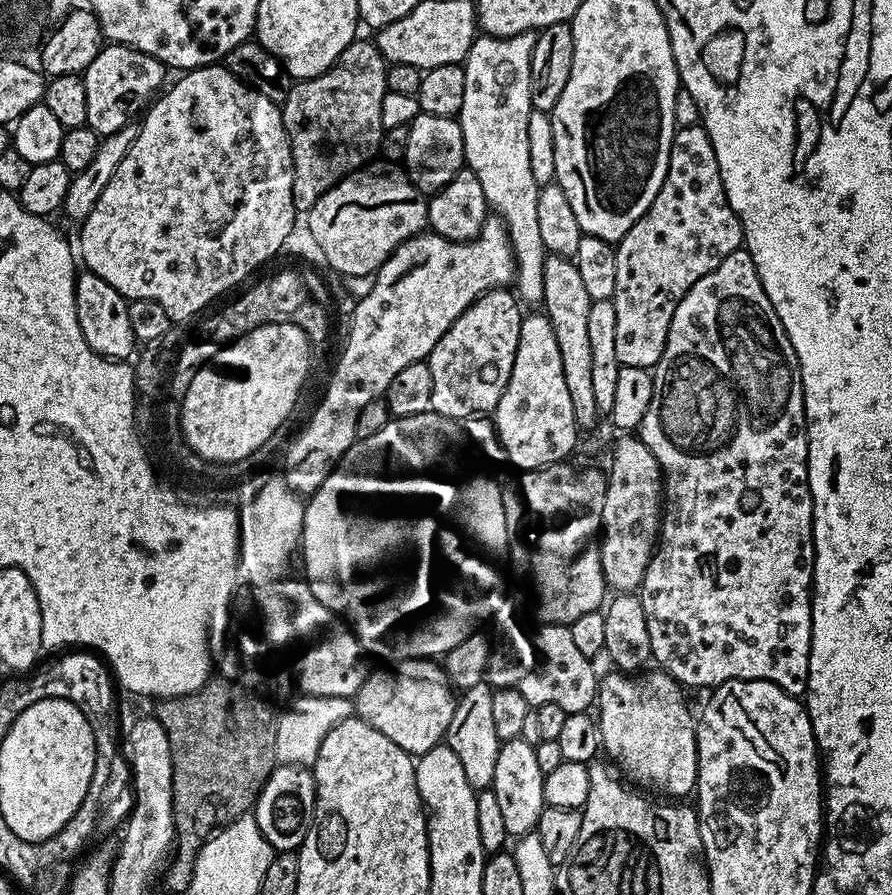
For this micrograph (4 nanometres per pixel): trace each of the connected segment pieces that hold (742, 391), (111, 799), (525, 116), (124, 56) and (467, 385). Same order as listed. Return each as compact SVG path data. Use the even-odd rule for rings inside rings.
M738 250L710 274L698 278L678 302L662 358L652 372L652 397L646 418L638 429L640 439L650 446L664 474L662 523L652 561L639 586L638 595L650 630L650 650L655 661L681 686L711 690L727 680L768 680L790 695L800 698L808 691L808 663L812 649L812 565L816 547L812 541L812 495L808 485L808 426L804 419L804 387L794 346L758 278L754 258Z
M72 650L67 655L68 664L74 664L74 670L70 674L70 678L74 676L72 678L74 684L70 684L66 700L74 706L78 706L78 710L82 710L82 714L86 714L86 722L100 724L100 728L104 728L102 732L98 732L98 736L104 738L102 740L104 742L102 744L104 746L104 766L102 768L98 767L97 764L94 766L94 774L90 778L90 786L85 798L87 812L89 811L88 820L92 824L98 823L104 808L110 807L111 804L114 815L121 816L121 818L127 817L133 807L132 766L122 751L122 728L116 725L118 716L116 708L117 689L114 687L113 677L106 671L105 661L91 651ZM104 712L106 712L106 716L102 718Z
M523 32L510 38L477 35L468 56L462 65L466 78L466 95L462 98L462 110L458 117L464 139L464 163L477 175L482 191L495 215L499 216L512 243L512 254L516 258L514 288L525 305L544 303L544 258L546 249L542 234L538 231L538 194L541 185L534 182L530 171L530 138L526 138L526 126L533 112L530 94L530 58L536 36Z
M105 43L82 73L86 86L88 127L93 128L102 138L122 130L133 118L139 117L142 110L149 107L149 98L155 97L165 87L164 72L166 73L164 63L142 50L134 50L125 44Z
M491 288L442 334L426 361L434 377L431 411L460 422L466 416L488 414L496 409L510 382L510 370L514 370L522 319L520 308L522 304L515 291Z

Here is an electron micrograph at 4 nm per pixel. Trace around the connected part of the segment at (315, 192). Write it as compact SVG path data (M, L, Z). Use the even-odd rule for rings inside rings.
M357 38L346 46L332 67L314 78L293 83L282 111L284 129L292 151L292 201L297 213L307 214L314 202L326 194L326 190L334 187L349 172L365 167L379 153L385 130L382 126L382 98L389 92L386 86L387 73L388 64L376 43L371 39Z

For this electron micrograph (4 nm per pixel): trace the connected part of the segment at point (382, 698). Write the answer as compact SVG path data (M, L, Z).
M400 658L395 663L393 668L388 668L385 672L369 671L366 682L357 690L354 697L354 712L367 724L374 726L378 734L386 734L386 738L390 738L394 746L406 750L409 756L418 758L447 737L450 718L454 718L458 696L452 683L448 681L448 675L435 659Z

